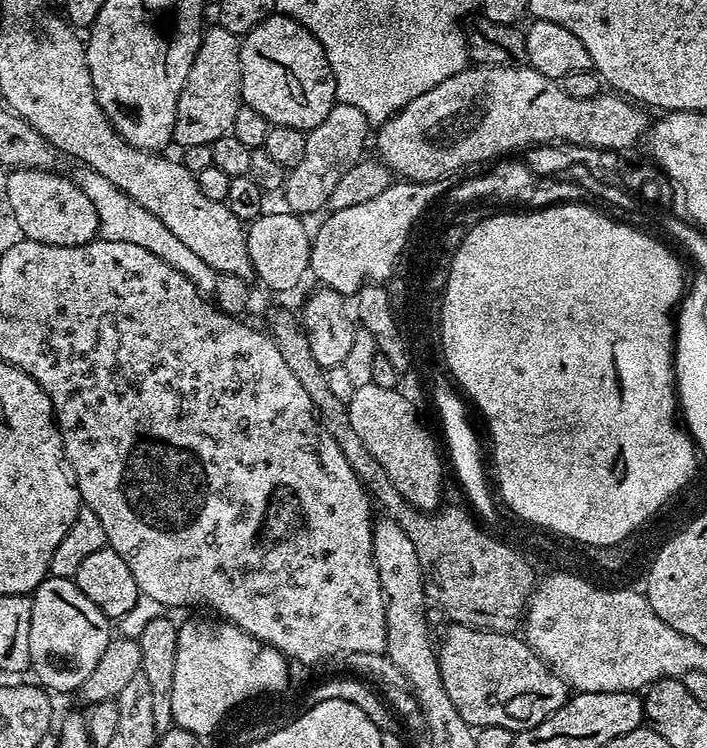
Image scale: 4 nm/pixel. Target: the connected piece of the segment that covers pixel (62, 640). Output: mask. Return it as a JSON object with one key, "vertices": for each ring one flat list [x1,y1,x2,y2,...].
{"vertices":[[49,575,37,586,36,591,31,593,32,609,30,610,30,668,34,673,35,679,39,681,45,689,56,692,72,692,79,690,83,683,90,678,90,674,94,671,94,666,98,660,102,658,102,654,106,651,106,646,114,637,108,627,110,621,106,614,102,614,102,610,98,610,98,606,94,606,94,602,90,602,90,598,86,598,86,594,82,594,82,590,78,590,75,579,67,580,66,578,58,578]]}

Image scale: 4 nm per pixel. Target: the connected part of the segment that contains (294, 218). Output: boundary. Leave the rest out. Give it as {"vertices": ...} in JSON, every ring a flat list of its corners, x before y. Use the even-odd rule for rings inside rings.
{"vertices":[[287,210,265,211,263,216,247,225,248,249,255,279,260,279,272,292,288,292,300,284,300,279,310,272,312,262,312,236,310,228,299,215]]}

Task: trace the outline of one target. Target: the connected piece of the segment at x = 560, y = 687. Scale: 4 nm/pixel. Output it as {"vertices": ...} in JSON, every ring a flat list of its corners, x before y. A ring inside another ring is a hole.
{"vertices":[[449,623,447,627,448,629,444,632,444,641,439,641,438,644,442,682,446,686,446,694,450,694,450,702,454,702,458,714,462,714,462,718,466,723,471,724,473,729,479,730,486,726,506,726,506,730,510,730,511,732,525,732,534,726,538,726,542,722,546,722,546,718,550,718,550,714,554,714,567,700,569,700,570,685,568,685,568,683,566,683,564,679,562,679,562,677,528,645,527,640,521,638,519,635,511,632,484,632,481,628,471,628,465,624]]}

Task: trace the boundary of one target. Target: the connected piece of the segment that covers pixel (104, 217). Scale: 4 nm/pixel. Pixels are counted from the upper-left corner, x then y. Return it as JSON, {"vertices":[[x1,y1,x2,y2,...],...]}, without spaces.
{"vertices":[[81,167,79,171,80,173,75,173,74,179,82,194,86,194,90,202,94,202,94,210,98,212,99,239,110,242,134,242,134,246,142,246,145,250,150,250,150,254,158,254,162,262,186,274,186,278,194,282,199,292,215,293,218,273,206,266,206,262,202,262,202,258,198,258,198,254,194,254,194,250,184,245,171,230,166,230,166,226,158,217,150,214,150,210,146,210,138,202,134,202,121,188,114,186,114,182,102,178,102,174,98,174,93,168]]}

